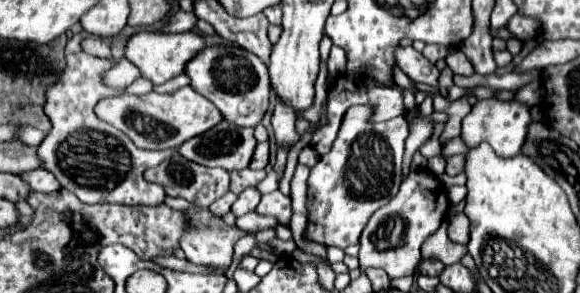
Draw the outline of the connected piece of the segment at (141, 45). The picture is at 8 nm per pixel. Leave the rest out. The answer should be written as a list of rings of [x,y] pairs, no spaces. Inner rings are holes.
[[[195,29],[185,31],[185,33],[151,33],[151,31],[143,31],[143,33],[135,33],[129,39],[129,43],[125,47],[125,57],[141,69],[143,77],[147,77],[155,85],[159,85],[159,83],[165,83],[165,81],[181,75],[185,71],[185,65],[197,53],[201,53],[201,49],[205,49],[205,47],[207,47],[207,43],[205,43],[203,35]]]

